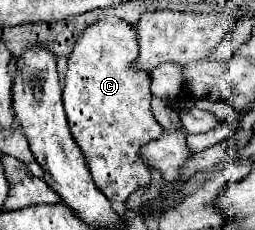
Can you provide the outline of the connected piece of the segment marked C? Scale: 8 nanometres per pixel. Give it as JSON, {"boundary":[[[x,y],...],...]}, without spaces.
{"boundary":[[[109,16],[103,22],[87,28],[75,42],[75,48],[69,56],[63,88],[63,104],[69,120],[69,130],[79,144],[97,188],[115,204],[127,200],[131,192],[143,188],[151,182],[149,168],[141,160],[141,148],[163,136],[163,126],[151,114],[151,74],[147,70],[135,68],[139,56],[139,42],[135,30],[123,20]]]}

